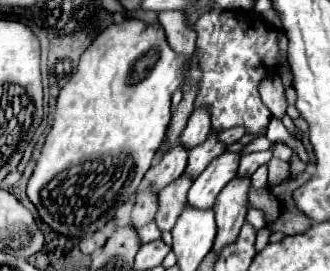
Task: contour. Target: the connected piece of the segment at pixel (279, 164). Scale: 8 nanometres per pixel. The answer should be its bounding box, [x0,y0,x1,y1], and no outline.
[268,157,290,183]

